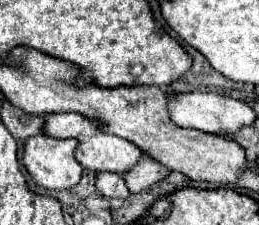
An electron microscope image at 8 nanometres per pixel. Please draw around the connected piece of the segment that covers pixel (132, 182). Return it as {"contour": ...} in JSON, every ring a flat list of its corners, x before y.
{"contour":[[142,154,140,160,130,168,126,170,122,176,126,180,126,186,128,190,134,194,134,192,142,192,144,188,150,188,152,184,156,184,158,180,166,178,168,176,168,168,164,168,164,164,156,162,152,156,148,154]]}

